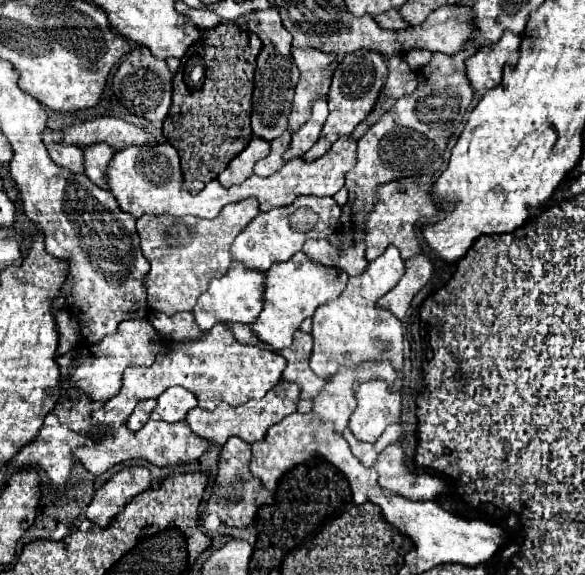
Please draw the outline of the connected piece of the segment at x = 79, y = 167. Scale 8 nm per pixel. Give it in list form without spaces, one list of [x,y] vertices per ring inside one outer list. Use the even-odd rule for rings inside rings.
[[[45,129],[43,133],[43,141],[47,145],[47,151],[49,151],[49,157],[61,165],[61,167],[67,167],[69,171],[73,173],[83,173],[85,171],[85,165],[83,165],[83,151],[73,147],[73,145],[59,145],[59,139],[61,139],[61,133],[59,131],[53,131],[53,129]]]

